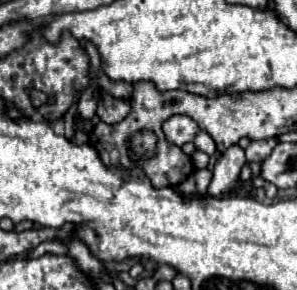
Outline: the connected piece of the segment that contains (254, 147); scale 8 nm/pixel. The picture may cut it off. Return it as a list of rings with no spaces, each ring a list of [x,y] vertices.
[[[263,139],[263,141],[251,141],[249,147],[245,149],[247,153],[247,161],[261,161],[267,159],[273,151],[273,147],[277,145],[277,139]]]

